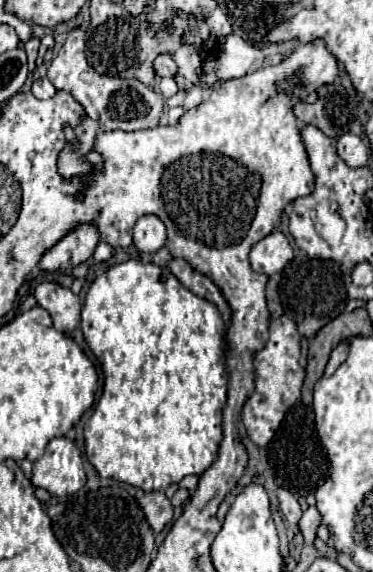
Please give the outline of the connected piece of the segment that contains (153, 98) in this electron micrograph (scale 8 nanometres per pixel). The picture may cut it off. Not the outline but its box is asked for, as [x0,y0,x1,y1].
[47,28,163,130]

